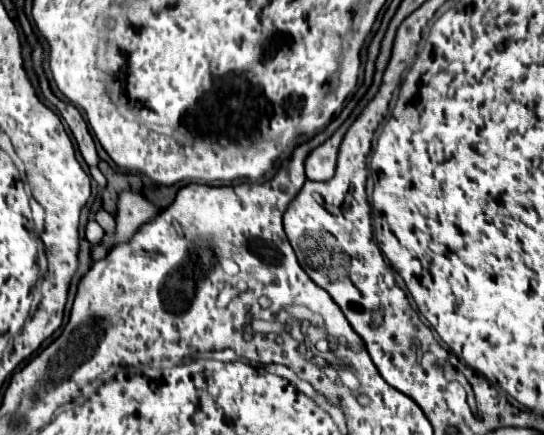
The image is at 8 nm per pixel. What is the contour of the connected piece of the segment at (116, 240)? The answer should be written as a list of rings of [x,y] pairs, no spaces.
[[[122,192],[118,204],[120,204],[120,208],[116,212],[116,234],[114,234],[114,238],[108,238],[108,236],[102,238],[102,242],[110,240],[112,246],[126,242],[140,224],[148,222],[150,218],[154,218],[158,214],[158,208],[140,194]]]

